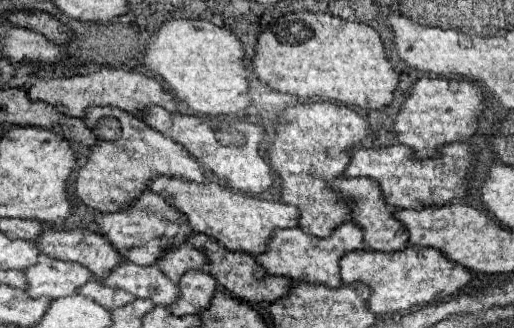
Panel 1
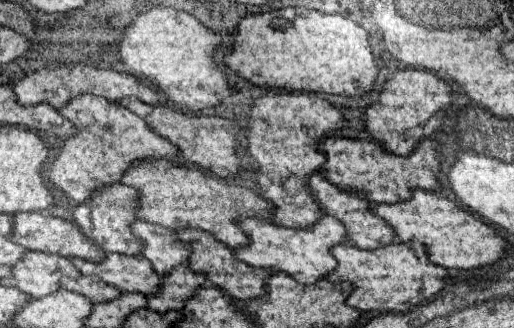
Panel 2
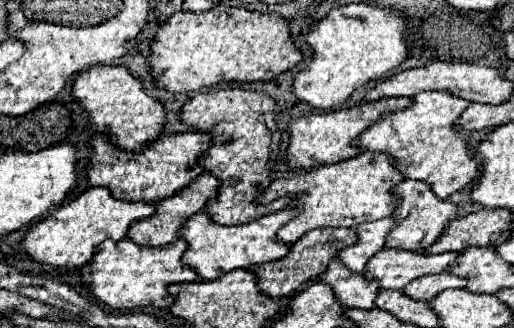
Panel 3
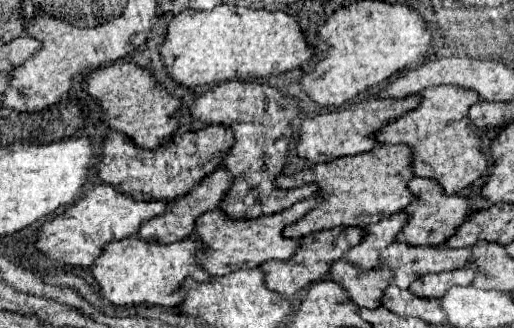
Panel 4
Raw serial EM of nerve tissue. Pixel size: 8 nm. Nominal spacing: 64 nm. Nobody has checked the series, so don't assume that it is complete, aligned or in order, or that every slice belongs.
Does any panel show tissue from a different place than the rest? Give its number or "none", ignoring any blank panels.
none

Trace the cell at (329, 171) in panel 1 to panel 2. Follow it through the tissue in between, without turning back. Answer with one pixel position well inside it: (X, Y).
(282, 133)

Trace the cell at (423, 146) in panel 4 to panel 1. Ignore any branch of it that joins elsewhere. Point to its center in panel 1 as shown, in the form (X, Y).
(116, 171)

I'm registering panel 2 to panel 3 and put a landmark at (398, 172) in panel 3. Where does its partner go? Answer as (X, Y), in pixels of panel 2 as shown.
(115, 172)

